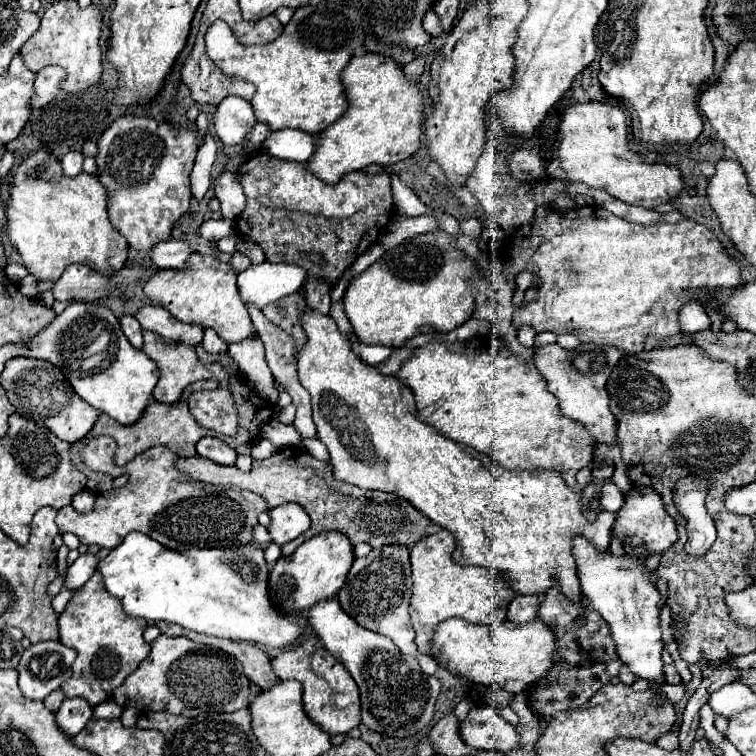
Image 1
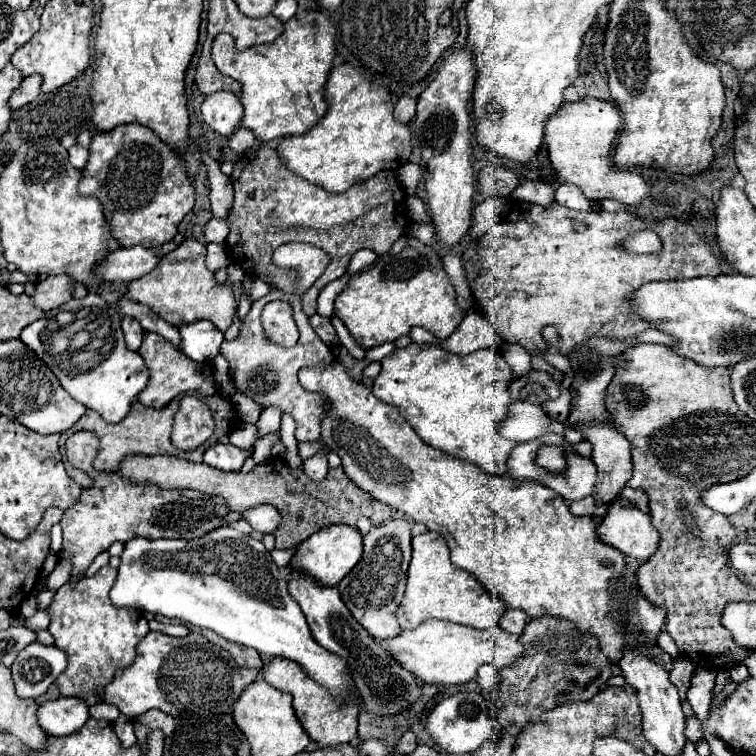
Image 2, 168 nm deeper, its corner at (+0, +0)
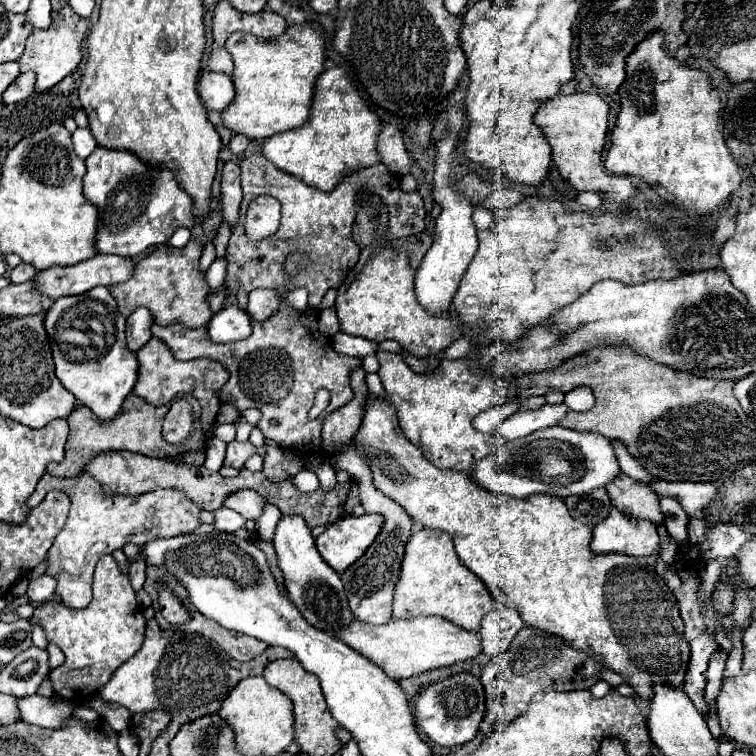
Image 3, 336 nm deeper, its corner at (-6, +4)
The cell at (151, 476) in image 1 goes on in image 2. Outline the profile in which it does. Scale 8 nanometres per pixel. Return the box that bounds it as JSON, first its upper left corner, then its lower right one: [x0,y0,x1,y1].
[61,432,229,582]

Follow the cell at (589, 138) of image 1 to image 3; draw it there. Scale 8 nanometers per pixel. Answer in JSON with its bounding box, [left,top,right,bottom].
[535,94,635,202]

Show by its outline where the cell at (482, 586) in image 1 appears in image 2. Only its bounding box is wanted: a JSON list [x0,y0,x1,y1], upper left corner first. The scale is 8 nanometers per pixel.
[397,532,503,630]

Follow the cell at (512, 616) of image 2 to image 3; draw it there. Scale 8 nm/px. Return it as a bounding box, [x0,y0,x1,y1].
[479,606,525,660]

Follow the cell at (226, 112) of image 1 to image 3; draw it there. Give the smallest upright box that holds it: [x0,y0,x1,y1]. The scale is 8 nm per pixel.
[199,72,235,112]

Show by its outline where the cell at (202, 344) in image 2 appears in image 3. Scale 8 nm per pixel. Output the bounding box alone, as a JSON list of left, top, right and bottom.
[207,306,251,342]

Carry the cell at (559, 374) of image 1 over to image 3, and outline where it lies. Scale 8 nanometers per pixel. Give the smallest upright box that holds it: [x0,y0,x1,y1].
[605,474,663,524]

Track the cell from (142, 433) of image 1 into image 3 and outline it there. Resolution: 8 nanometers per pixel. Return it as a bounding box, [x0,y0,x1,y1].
[47,394,217,478]

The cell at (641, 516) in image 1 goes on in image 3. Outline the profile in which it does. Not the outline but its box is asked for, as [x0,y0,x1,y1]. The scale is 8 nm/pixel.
[591,510,659,556]

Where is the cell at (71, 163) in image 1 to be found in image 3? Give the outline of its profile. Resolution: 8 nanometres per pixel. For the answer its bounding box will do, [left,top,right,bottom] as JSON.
[73,128,97,160]

